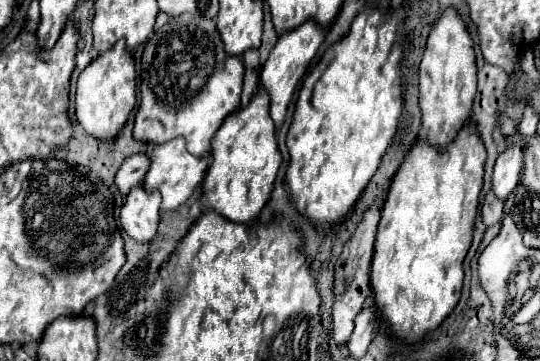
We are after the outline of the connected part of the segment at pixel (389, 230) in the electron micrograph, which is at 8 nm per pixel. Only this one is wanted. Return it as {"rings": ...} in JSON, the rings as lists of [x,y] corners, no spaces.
{"rings":[[[469,121],[457,133],[453,143],[445,147],[433,147],[427,141],[415,141],[401,165],[397,167],[391,187],[387,191],[381,221],[375,239],[375,255],[371,261],[371,287],[375,293],[375,303],[381,315],[391,323],[391,331],[405,341],[415,341],[427,331],[433,331],[441,325],[441,321],[455,309],[461,287],[463,287],[463,259],[471,247],[473,225],[479,207],[479,193],[483,187],[483,171],[485,171],[485,147],[481,147],[481,139],[473,135],[473,127]]]}

